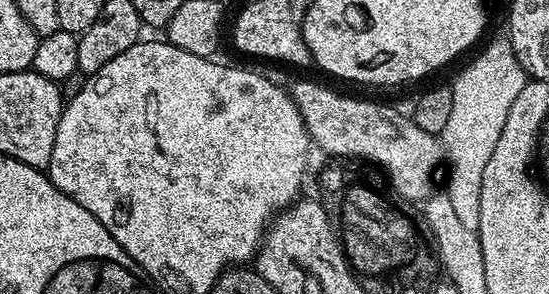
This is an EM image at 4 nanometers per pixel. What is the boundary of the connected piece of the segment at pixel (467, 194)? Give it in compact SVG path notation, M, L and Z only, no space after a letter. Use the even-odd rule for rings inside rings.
M500 39L489 42L456 75L455 82L450 82L453 107L441 135L445 173L447 169L445 191L449 195L449 203L457 210L457 220L465 227L478 230L481 223L481 179L485 175L485 166L497 147L505 119L509 119L509 111L528 79L511 42Z

